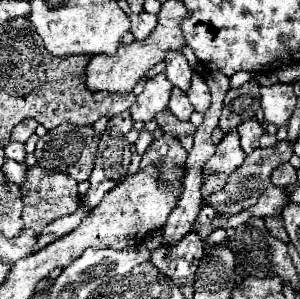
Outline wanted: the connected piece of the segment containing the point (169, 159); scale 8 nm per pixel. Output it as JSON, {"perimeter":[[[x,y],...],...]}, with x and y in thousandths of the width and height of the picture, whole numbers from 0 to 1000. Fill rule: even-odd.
{"perimeter":[[[547,441],[533,462],[507,468],[493,502],[473,515],[467,562],[533,548],[547,562],[547,602],[560,602],[560,615],[600,615],[600,575],[607,548],[620,542],[620,515],[627,508],[607,495],[587,448]]]}

